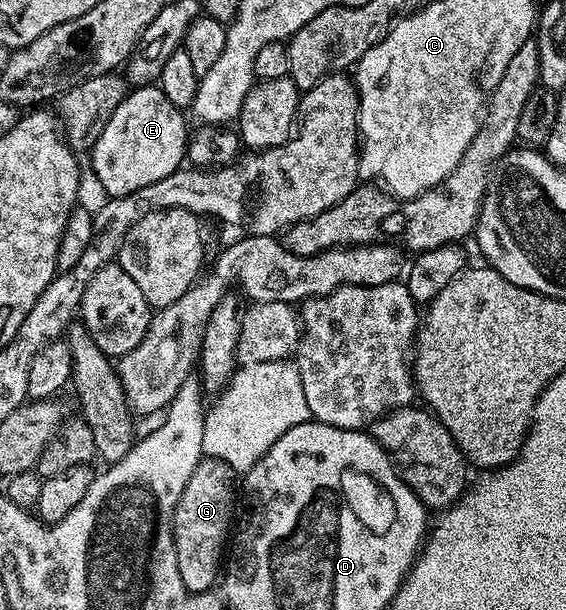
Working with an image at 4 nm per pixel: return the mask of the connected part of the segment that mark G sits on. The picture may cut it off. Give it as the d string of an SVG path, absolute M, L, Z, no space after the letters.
M204 457L197 463L185 491L181 491L175 512L175 546L181 579L188 594L209 593L216 588L233 528L233 514L237 502L237 474L229 463L213 457Z

